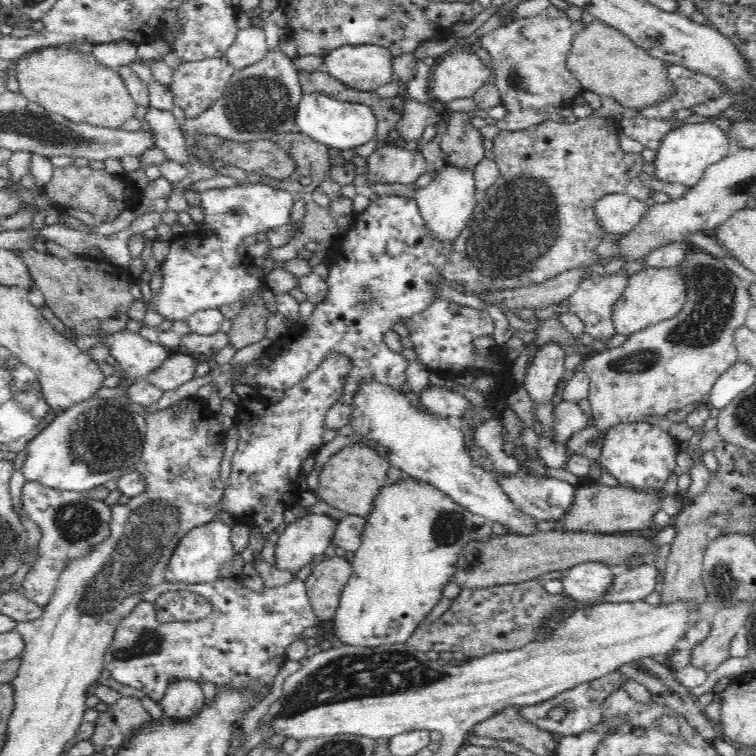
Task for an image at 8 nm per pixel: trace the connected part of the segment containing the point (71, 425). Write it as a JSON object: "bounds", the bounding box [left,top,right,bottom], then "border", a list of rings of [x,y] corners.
{"bounds":[21,396,146,493],"border":[[[124,396],[108,400],[88,398],[64,412],[58,412],[54,422],[31,439],[21,471],[27,481],[48,488],[85,493],[135,470],[143,451],[142,438],[146,431],[144,417],[132,412],[130,402]]]}

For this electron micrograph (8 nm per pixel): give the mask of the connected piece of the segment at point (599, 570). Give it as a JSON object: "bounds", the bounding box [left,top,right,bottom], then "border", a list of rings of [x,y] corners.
{"bounds":[561,563,619,605],"border":[[[583,563],[566,571],[561,579],[564,594],[589,605],[600,603],[608,594],[619,570],[608,568],[600,563]]]}

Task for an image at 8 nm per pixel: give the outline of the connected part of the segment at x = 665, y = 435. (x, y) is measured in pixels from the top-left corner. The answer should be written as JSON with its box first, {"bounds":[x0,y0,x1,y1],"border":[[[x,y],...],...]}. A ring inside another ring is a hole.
{"bounds":[598,422,680,490],"border":[[[647,422],[622,423],[607,430],[598,461],[618,480],[619,486],[661,490],[676,468],[676,456],[680,451],[679,442],[661,427]]]}

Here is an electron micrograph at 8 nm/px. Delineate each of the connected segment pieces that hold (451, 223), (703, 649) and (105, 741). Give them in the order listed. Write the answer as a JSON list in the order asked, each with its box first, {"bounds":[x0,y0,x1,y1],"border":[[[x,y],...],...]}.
[{"bounds":[414,164,476,243],"border":[[[440,164],[437,176],[425,186],[416,190],[414,199],[430,235],[438,243],[454,243],[468,225],[476,206],[474,171],[458,169],[454,165]]]},{"bounds":[690,602,755,673],"border":[[[740,602],[732,608],[721,608],[714,616],[711,634],[691,648],[690,665],[710,673],[730,658],[731,642],[739,631],[744,631],[754,604],[755,602]]]},{"bounds":[91,698,153,753],"border":[[[121,698],[108,706],[106,712],[99,714],[95,721],[95,731],[91,741],[95,752],[102,753],[106,746],[118,748],[124,740],[130,740],[140,728],[153,722],[152,716],[138,698]]]}]

